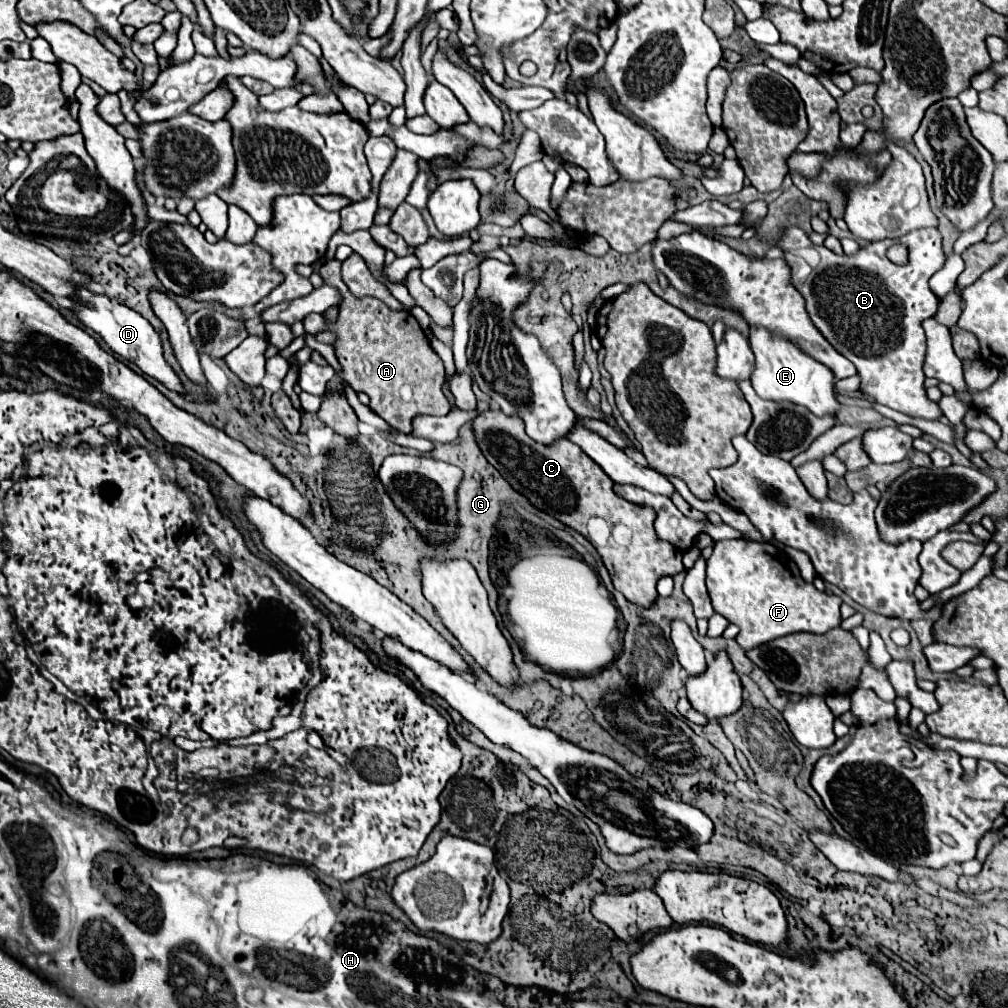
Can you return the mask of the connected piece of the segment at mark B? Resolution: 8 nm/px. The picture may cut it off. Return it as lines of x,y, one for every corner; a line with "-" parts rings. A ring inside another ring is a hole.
787,227
783,239
779,241
779,247
783,247
785,261
793,271
793,283
805,297
811,321
815,323
815,327
819,327
819,331
823,331
829,343
857,367
857,373
863,379
863,389
859,391
873,397
877,403
897,409
909,417
939,421
939,417
943,415
941,407
927,397
923,387
923,361
927,351
927,339
921,321
933,317
939,303
939,299
929,289
927,281
935,271
939,271
945,265
941,235
935,229
919,229
899,239
883,239
869,243
867,247
861,247
857,255
849,257
837,255
825,245
813,245
801,229
-
895,243
903,243
909,249
909,261
905,265
895,265
887,257
887,249

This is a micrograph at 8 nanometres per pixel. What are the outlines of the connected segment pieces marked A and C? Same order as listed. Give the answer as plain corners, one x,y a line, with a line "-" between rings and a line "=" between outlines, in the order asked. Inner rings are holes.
337,259
325,261
317,271
323,277
325,285
331,285
341,293
341,305
339,305
341,319
339,319
339,325
335,325
335,331
339,331
339,343
335,343
335,351
337,351
337,359
343,367
343,373
335,375
333,381
329,381
327,391
343,393
343,381
347,381
355,391
367,391
369,399
371,399
369,407
401,433
411,433
411,419
415,415
447,415
449,401
441,391
443,361
431,349
417,319
409,311
393,311
383,301
373,299
373,297
355,299
351,295
351,291
345,287
345,283
341,281
341,261
337,261
=
501,411
481,413
479,417
473,419
473,429
477,435
477,443
481,443
481,449
487,455
487,461
499,473
503,473
503,477
511,483
511,487
515,491
519,491
521,495
525,495
535,507
553,515
555,519
559,519
561,523
579,531
585,537
587,537
585,525
587,525
589,517
603,517
609,523
609,527
611,527
609,543
605,547
597,547
597,553
601,555
603,565
607,567
615,589
619,593
623,593
629,603
639,605
639,607
653,607
655,599
659,597
655,591
657,579
663,575
675,575
675,573
685,569
681,563
681,553
675,551
675,547
671,547
669,543
663,543
655,535
655,529
653,529
655,511
651,507
641,507
641,505
629,503
627,499
619,497
613,491
613,479
597,463
591,463
591,459
587,459
587,455
583,455
583,451
579,451
579,447
575,447
575,443
571,443
569,439
559,439
559,443
553,443
551,447
543,447
541,443
535,443
525,433
521,419
503,415

